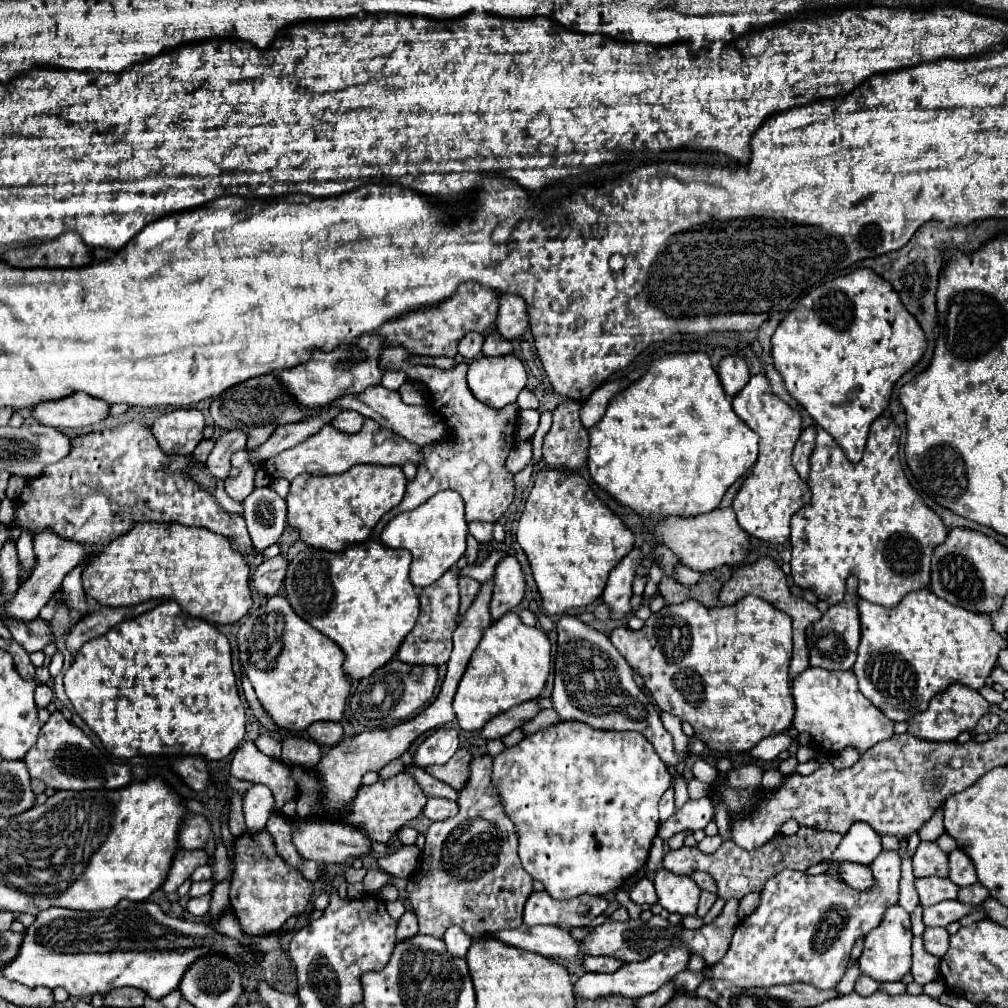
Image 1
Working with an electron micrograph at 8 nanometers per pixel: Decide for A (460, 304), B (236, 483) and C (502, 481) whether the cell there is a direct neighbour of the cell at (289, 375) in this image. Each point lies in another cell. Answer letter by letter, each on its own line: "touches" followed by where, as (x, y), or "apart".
A: touches (381, 339)
B: apart
C: touches (380, 356)

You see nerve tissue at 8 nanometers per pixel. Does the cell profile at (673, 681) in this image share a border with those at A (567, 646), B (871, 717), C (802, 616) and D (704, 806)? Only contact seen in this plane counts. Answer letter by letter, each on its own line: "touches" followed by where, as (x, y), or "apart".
A: touches (621, 654)
B: touches (794, 702)
C: touches (779, 610)
D: apart

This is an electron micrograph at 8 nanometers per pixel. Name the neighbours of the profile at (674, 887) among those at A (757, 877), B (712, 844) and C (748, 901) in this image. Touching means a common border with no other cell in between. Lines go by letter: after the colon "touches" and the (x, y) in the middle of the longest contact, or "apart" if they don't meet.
A: touches (674, 872)
B: apart
C: apart

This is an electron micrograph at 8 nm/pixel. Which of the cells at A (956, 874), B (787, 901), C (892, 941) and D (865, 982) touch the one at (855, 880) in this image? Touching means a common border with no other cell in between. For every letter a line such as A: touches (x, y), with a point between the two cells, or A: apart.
A: apart
B: touches (857, 889)
C: apart
D: apart

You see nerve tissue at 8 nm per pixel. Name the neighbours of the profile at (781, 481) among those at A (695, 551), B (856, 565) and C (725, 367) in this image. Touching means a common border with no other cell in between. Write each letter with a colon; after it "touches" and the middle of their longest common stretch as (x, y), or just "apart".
A: touches (739, 523)
B: touches (800, 509)
C: touches (742, 388)

